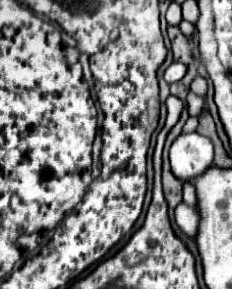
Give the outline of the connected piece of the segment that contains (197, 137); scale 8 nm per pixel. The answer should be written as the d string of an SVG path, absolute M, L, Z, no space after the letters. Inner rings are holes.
M180 134L170 146L172 172L180 180L192 180L214 164L214 144L202 134Z

